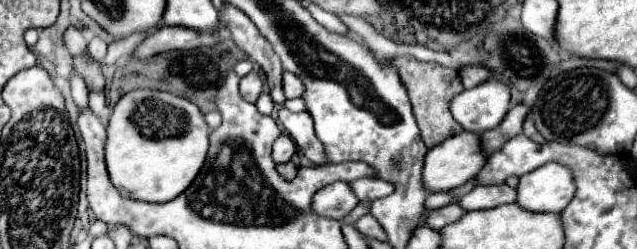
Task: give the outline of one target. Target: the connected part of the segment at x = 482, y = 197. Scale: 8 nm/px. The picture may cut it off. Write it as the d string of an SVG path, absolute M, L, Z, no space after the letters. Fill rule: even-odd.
M479 184L459 200L459 206L469 212L469 210L489 210L509 202L515 202L515 188L509 188L507 184L493 186Z

